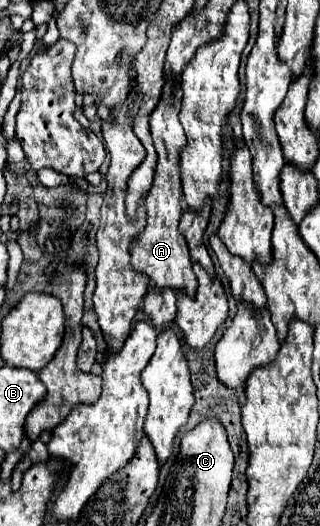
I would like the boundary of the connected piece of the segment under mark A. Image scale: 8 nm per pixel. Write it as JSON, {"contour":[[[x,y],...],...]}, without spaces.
{"contour":[[[165,83],[163,99],[157,105],[157,111],[151,115],[151,135],[157,149],[157,169],[155,169],[155,181],[153,187],[145,199],[147,209],[147,227],[137,237],[137,241],[131,245],[131,267],[133,271],[145,275],[155,283],[157,289],[175,289],[185,291],[189,297],[197,293],[197,279],[191,269],[189,249],[179,233],[179,221],[183,217],[183,195],[181,195],[181,175],[179,175],[179,157],[181,149],[185,147],[187,139],[183,133],[183,127],[179,123],[179,107],[181,107],[181,89],[177,89],[175,95],[171,95],[171,85]]]}

